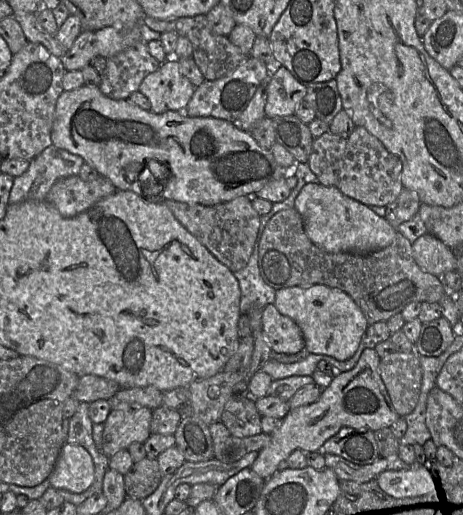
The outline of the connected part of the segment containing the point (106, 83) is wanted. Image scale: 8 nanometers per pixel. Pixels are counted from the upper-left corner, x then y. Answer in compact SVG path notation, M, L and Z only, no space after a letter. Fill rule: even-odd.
M139 41L108 58L98 86L102 93L115 100L128 99L139 90L143 79L155 72L160 63L148 52L147 43Z

